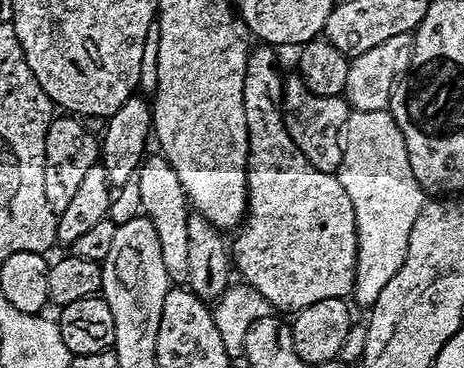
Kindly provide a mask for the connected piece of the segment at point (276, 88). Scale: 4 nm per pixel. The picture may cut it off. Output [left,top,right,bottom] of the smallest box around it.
[230,44,356,312]

